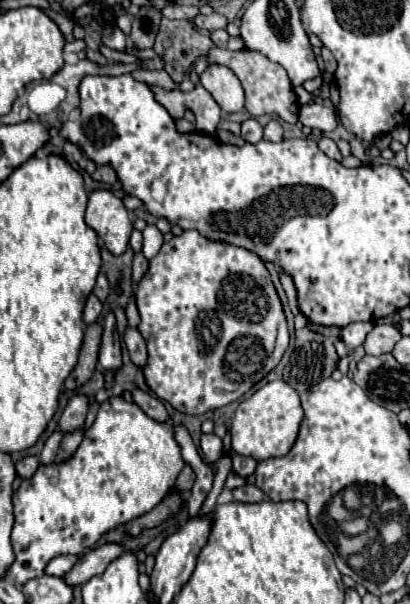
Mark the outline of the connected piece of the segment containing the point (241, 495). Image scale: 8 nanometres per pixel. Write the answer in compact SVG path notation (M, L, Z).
M247 484L247 486L243 486L243 488L235 488L235 490L233 490L233 498L235 498L237 502L255 502L255 500L261 498L261 490L259 490L257 486Z

